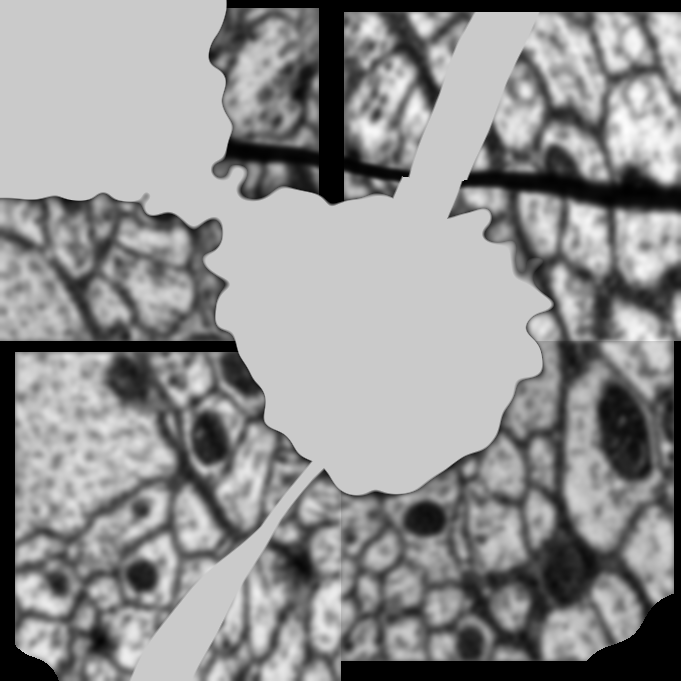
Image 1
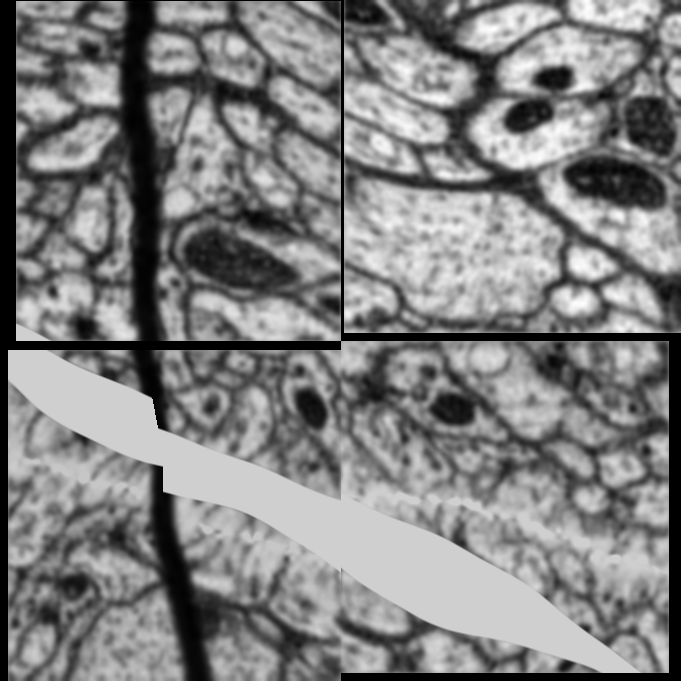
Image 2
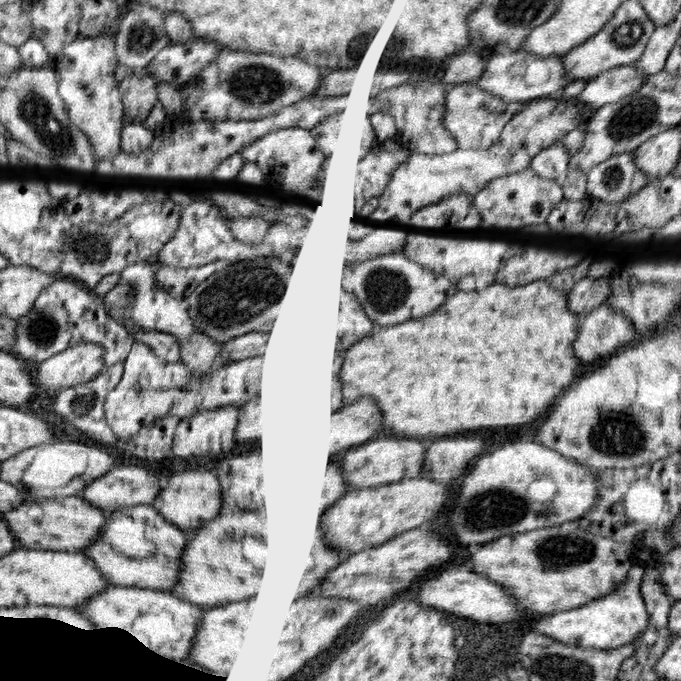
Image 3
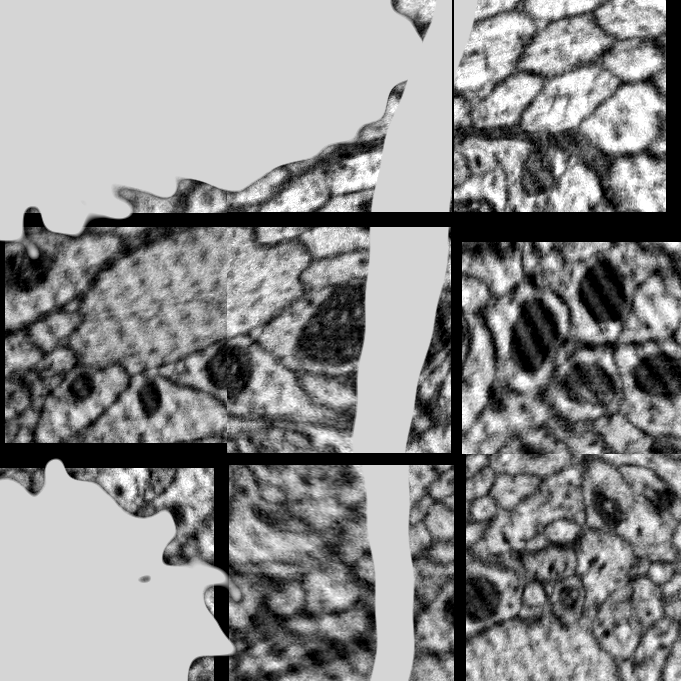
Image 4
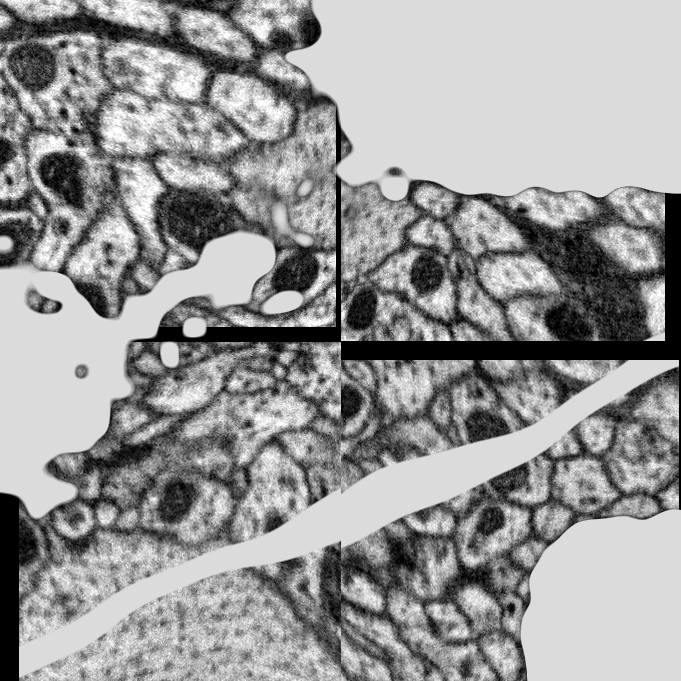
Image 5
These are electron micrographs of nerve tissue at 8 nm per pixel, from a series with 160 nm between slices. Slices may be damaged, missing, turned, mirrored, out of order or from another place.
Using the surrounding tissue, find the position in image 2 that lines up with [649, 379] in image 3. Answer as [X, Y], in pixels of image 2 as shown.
[610, 218]

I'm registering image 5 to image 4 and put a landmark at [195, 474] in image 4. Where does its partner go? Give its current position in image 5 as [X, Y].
[329, 351]

